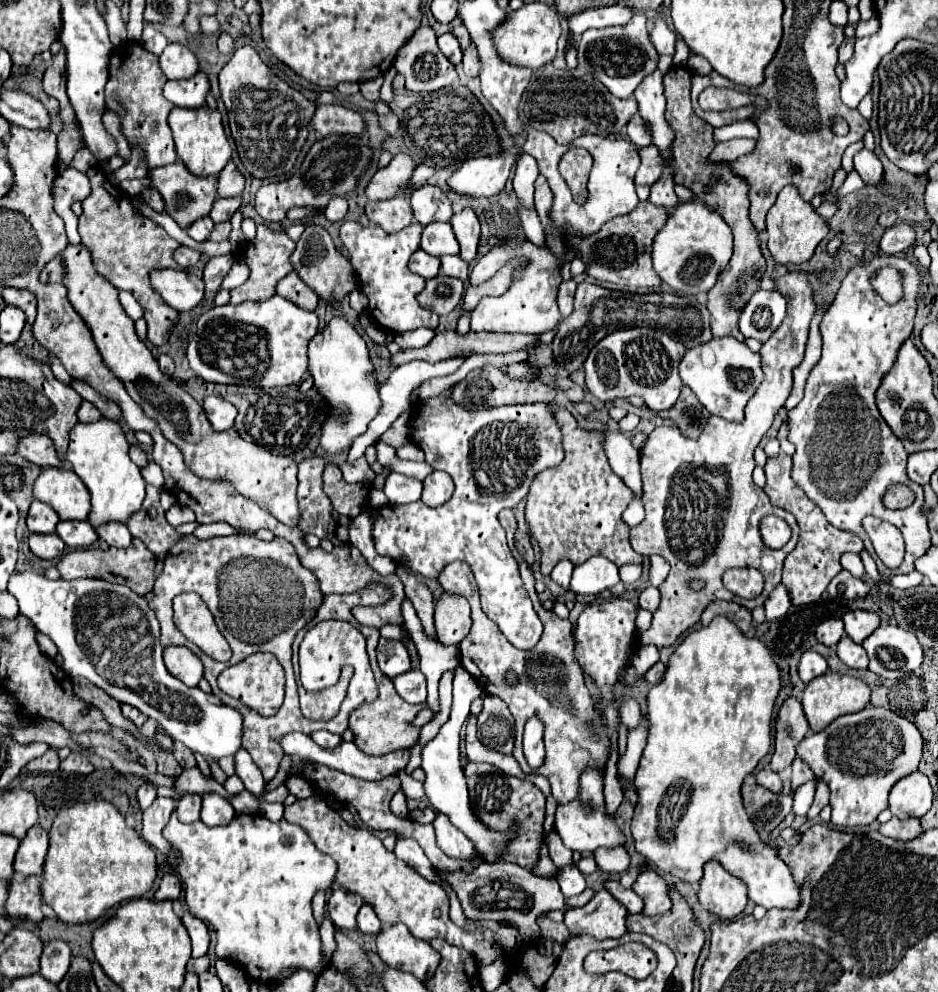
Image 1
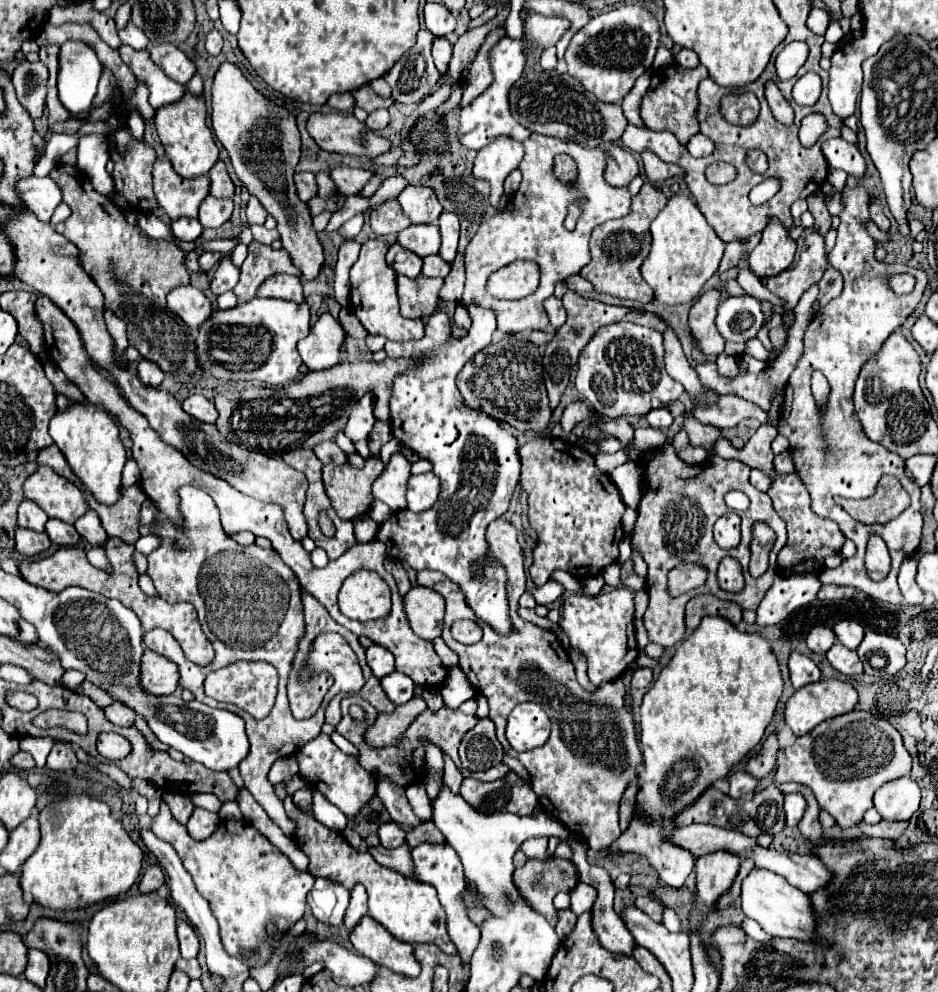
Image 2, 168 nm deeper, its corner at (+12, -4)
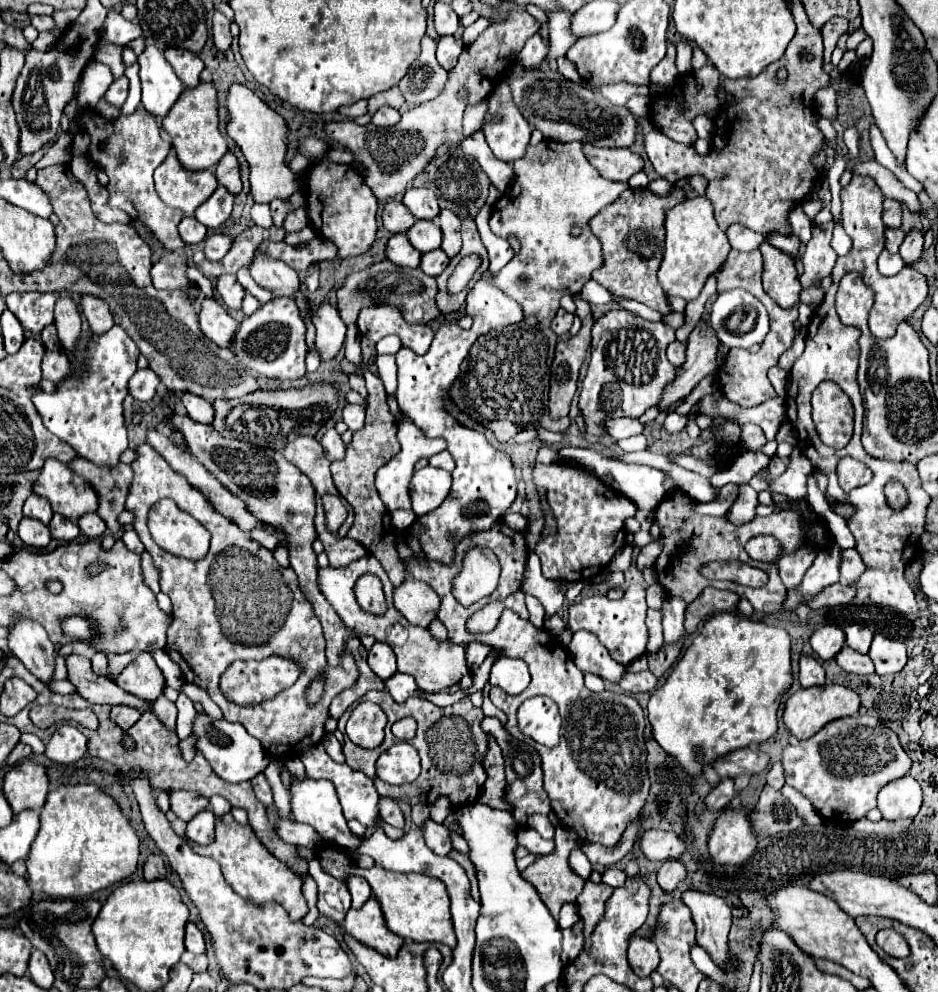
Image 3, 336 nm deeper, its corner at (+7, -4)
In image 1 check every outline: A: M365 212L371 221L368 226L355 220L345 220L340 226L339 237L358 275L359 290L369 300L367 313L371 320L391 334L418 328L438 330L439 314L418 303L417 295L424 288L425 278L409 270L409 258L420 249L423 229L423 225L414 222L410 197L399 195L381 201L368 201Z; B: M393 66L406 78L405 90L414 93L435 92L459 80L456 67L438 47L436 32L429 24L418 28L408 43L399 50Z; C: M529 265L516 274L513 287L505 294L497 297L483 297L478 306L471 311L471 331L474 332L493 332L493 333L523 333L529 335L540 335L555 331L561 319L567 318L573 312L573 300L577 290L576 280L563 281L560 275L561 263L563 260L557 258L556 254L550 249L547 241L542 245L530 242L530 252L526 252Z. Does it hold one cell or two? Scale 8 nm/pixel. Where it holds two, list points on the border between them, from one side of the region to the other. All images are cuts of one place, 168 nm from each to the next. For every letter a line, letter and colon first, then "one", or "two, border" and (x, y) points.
A: two, border (370, 222), (379, 225), (389, 232), (397, 231), (414, 222)
B: one
C: two, border (563, 281), (558, 286), (556, 293), (558, 311), (563, 317)

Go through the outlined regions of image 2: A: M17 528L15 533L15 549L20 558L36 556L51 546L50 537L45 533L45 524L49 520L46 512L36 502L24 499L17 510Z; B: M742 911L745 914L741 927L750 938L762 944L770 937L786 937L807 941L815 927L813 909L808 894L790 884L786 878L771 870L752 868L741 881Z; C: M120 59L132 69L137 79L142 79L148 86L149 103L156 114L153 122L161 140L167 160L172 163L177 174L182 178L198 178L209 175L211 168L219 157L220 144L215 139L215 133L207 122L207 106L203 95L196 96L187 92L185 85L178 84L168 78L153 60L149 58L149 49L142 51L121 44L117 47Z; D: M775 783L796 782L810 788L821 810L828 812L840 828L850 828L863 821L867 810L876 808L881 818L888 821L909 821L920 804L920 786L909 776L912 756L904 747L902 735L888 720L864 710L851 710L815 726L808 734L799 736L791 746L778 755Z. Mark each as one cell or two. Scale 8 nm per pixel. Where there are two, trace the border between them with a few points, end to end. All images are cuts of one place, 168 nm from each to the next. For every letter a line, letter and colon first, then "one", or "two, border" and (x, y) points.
A: two, border (19, 527), (32, 529), (44, 531)
B: two, border (745, 917), (751, 917), (770, 936)
C: two, border (187, 93), (172, 104), (155, 109)
D: two, border (908, 775), (902, 775), (887, 781), (873, 795), (872, 802), (874, 805)

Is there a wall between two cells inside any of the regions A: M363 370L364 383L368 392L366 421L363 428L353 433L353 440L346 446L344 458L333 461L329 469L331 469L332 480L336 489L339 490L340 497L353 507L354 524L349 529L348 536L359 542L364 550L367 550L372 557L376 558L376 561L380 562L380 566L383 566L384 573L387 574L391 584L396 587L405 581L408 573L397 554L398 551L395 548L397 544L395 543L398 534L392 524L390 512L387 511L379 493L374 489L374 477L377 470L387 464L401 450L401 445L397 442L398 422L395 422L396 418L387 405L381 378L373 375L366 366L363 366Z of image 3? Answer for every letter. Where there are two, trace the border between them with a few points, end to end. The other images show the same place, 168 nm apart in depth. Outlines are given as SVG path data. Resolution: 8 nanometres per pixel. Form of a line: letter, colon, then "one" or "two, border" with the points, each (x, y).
A: one

